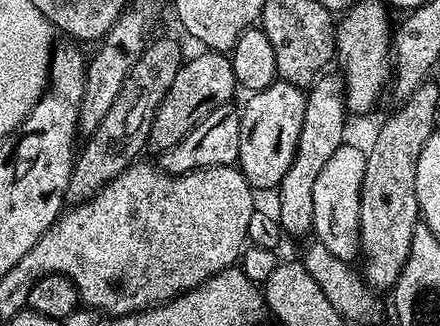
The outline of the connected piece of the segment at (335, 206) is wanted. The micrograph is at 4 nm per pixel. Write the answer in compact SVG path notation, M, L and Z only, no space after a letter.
M344 142L328 158L324 170L316 177L316 187L312 189L312 210L314 211L313 235L317 243L328 246L336 258L350 262L360 252L358 231L360 230L360 204L364 174L366 170L366 152L351 142Z

